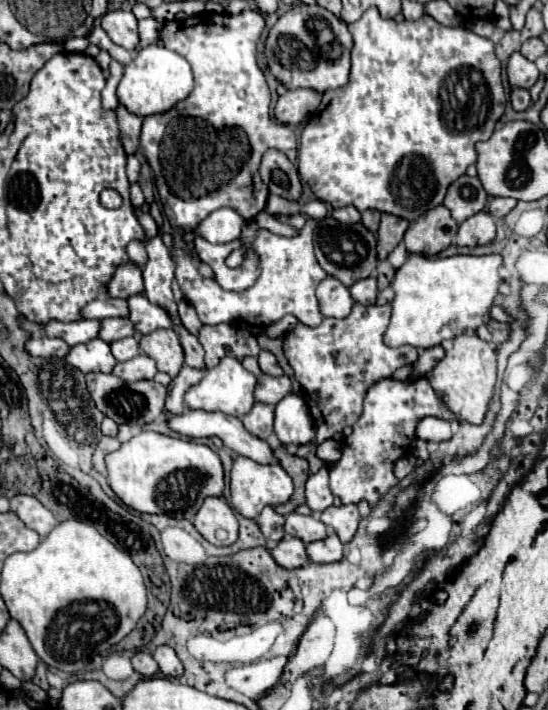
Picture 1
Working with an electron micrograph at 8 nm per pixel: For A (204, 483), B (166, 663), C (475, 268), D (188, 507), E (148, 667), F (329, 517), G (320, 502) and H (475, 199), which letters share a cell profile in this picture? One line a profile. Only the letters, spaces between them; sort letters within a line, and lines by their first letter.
A D
B
C
E
F
G
H

